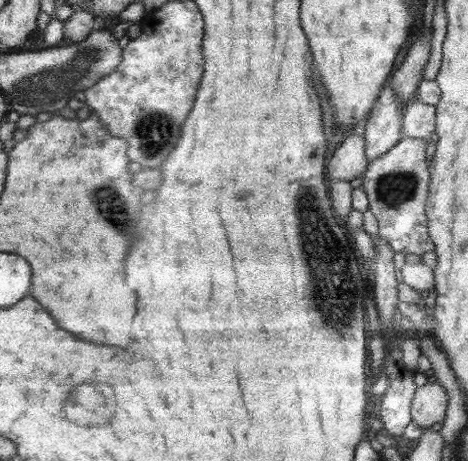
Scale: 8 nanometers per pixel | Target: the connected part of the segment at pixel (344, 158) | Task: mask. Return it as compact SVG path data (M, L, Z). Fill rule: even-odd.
M354 130L351 133L344 138L344 142L334 150L334 155L330 158L330 164L325 169L328 182L338 179L351 182L356 176L362 176L368 167L365 139L356 136Z

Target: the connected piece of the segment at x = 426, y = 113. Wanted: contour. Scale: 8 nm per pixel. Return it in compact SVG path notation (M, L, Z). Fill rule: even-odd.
M414 100L410 102L402 113L401 136L421 139L429 143L435 132L436 106Z

